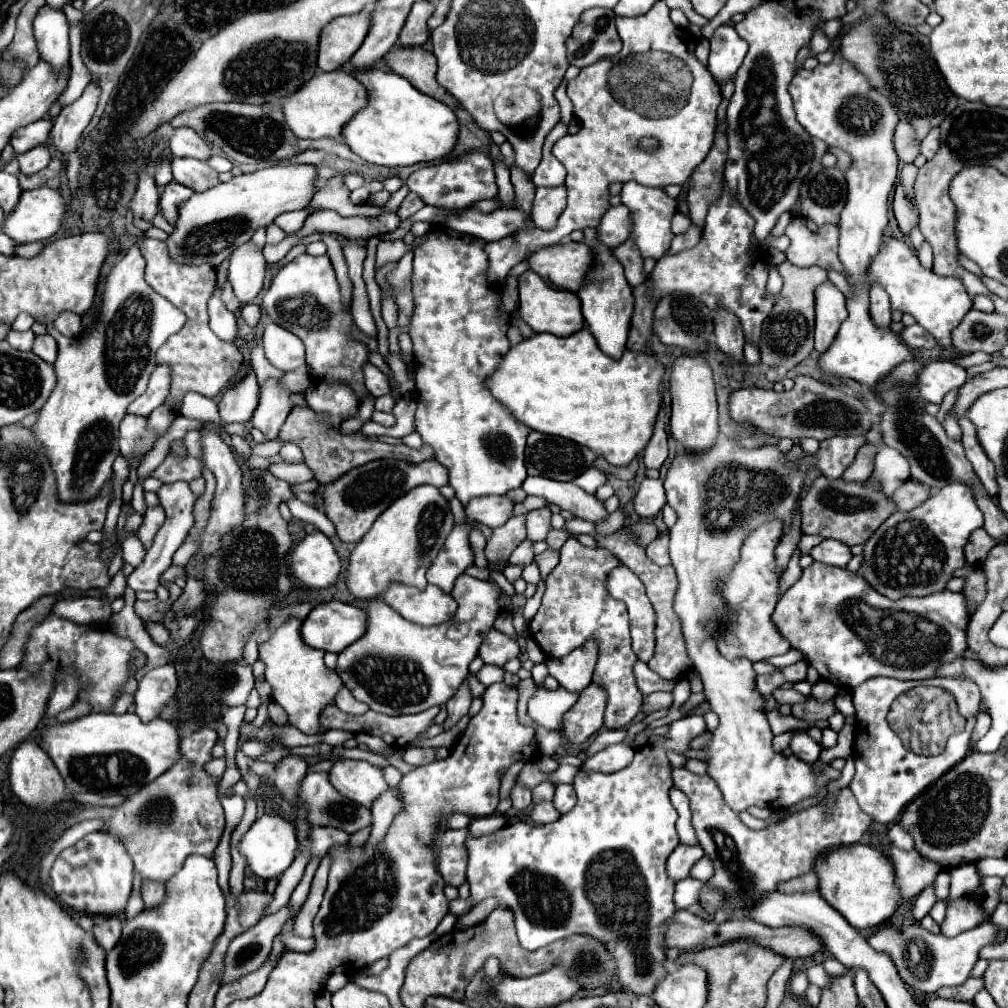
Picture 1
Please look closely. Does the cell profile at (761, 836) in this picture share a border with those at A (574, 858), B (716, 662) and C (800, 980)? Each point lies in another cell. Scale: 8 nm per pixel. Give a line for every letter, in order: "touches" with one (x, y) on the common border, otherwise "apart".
A: touches (671, 776)
B: touches (721, 794)
C: apart

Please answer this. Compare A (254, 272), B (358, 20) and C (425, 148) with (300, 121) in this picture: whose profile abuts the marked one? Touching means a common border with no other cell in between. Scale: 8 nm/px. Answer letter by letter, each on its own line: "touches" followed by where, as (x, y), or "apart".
A: apart
B: touches (330, 70)
C: touches (360, 108)

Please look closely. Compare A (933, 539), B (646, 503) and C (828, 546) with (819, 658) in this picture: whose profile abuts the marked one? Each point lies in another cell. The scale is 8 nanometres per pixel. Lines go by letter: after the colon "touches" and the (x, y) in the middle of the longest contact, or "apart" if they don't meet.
A: touches (894, 598)
B: apart
C: touches (829, 564)

